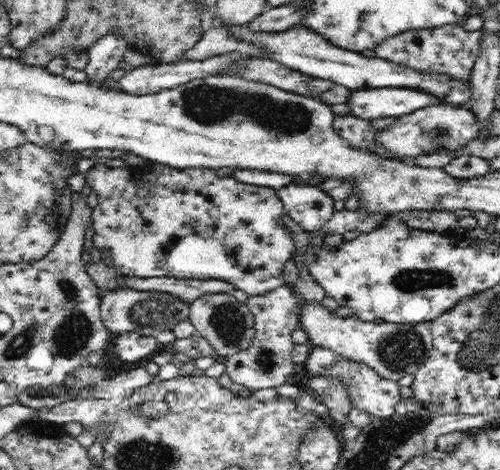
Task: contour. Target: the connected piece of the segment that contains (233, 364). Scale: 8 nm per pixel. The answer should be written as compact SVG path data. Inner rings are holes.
M283 285L273 293L263 297L250 297L249 310L254 314L254 337L246 349L226 359L226 373L233 382L244 384L253 391L260 389L280 389L290 383L294 375L294 350L297 343L292 335L299 328L298 303L291 287Z

